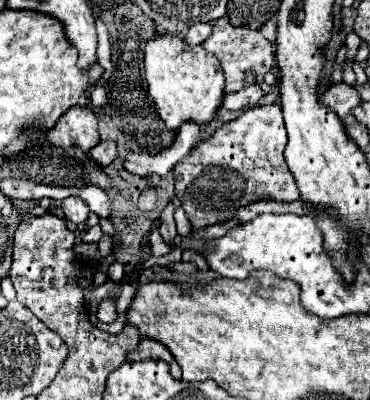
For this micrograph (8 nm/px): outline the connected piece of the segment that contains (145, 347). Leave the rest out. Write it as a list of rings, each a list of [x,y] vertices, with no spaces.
[[[144,338],[144,340],[138,342],[136,350],[128,352],[128,360],[146,360],[146,358],[164,360],[164,362],[170,364],[170,374],[172,374],[174,378],[180,378],[180,376],[182,376],[180,366],[176,364],[174,356],[170,354],[170,350],[168,350],[164,344],[160,344],[160,342],[156,342],[156,340],[150,340],[150,338]]]

